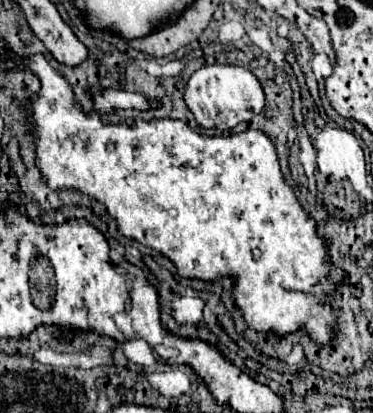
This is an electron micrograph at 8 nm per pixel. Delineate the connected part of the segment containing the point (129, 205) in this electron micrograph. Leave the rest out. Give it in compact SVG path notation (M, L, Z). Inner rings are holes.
M25 57L21 67L29 67L39 79L41 79L41 91L31 107L31 121L35 123L35 147L37 147L37 167L41 169L47 185L53 191L61 191L61 189L79 189L83 193L87 193L89 197L97 199L99 203L103 203L109 211L109 215L115 217L119 231L125 237L133 237L139 243L153 247L157 251L161 251L163 255L167 255L179 269L181 277L197 277L203 281L213 281L225 275L235 275L237 283L235 283L235 301L239 305L239 309L245 315L245 321L251 329L255 331L275 331L275 333L291 333L297 329L305 329L319 347L327 347L335 335L335 321L337 315L331 309L331 305L327 305L327 297L333 293L337 281L341 281L343 271L337 269L333 263L325 261L327 251L323 245L323 239L319 239L315 235L315 221L303 211L303 207L299 205L299 201L295 199L293 191L287 187L287 183L283 181L281 169L279 169L279 159L273 147L273 141L261 133L261 131L253 131L247 129L243 133L231 135L231 137L207 137L207 135L199 135L195 131L191 131L191 127L185 121L173 121L173 119L153 119L153 121L135 121L131 127L127 125L97 125L91 127L87 123L87 115L81 111L81 107L75 103L73 91L67 85L67 81L63 77L59 77L55 73L55 69L47 63L45 57Z

